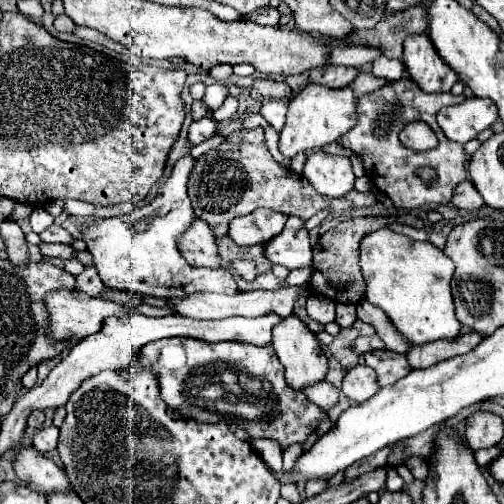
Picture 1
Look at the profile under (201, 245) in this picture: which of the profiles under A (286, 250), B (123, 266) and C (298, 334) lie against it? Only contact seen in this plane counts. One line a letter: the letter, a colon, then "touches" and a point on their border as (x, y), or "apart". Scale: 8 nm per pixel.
A: apart
B: touches (183, 254)
C: apart

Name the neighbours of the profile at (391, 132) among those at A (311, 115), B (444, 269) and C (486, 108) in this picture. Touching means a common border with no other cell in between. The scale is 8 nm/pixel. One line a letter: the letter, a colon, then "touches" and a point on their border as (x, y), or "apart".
A: touches (356, 120)
B: apart
C: touches (442, 129)

